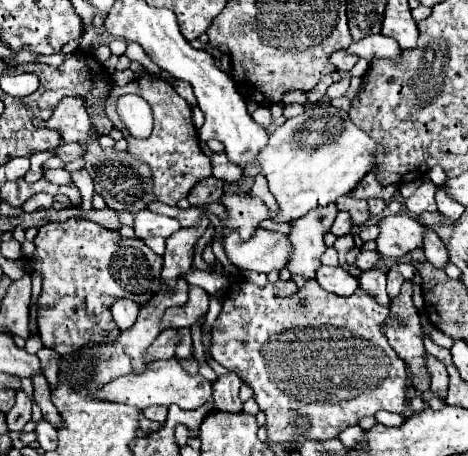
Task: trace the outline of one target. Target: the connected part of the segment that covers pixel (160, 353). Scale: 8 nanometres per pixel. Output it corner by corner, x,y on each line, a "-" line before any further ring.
166,328
158,340
154,340
154,344
150,346
150,352
146,352
146,356
150,356
150,360
168,360
176,356
176,344
178,344
180,332
178,328

